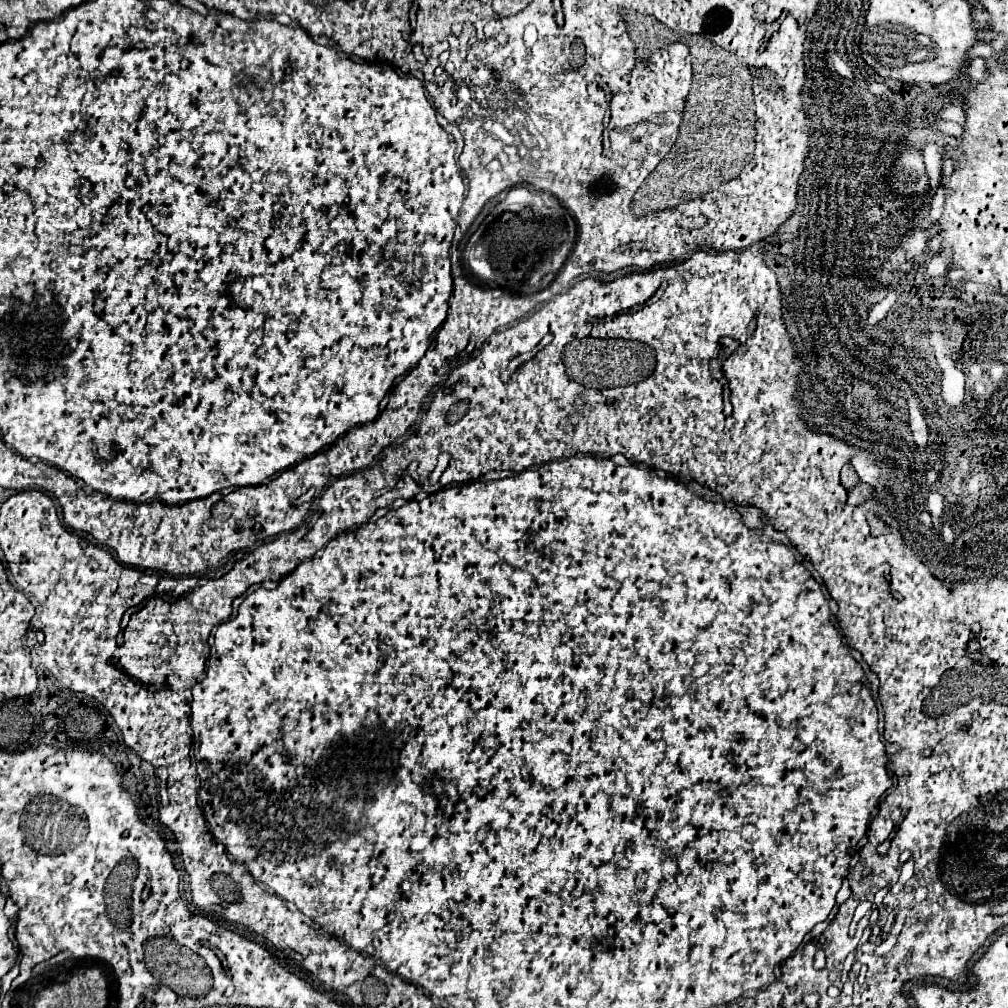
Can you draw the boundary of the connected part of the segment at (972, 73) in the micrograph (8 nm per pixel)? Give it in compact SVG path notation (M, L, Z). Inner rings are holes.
M975 58L967 66L967 71L971 79L982 82L988 77L986 61L984 58Z

